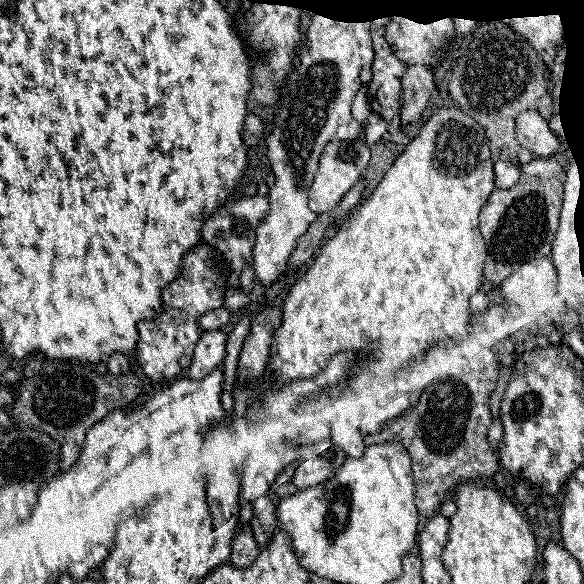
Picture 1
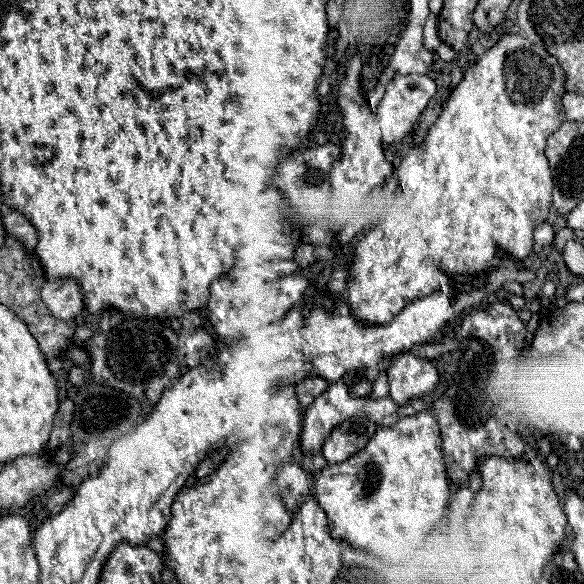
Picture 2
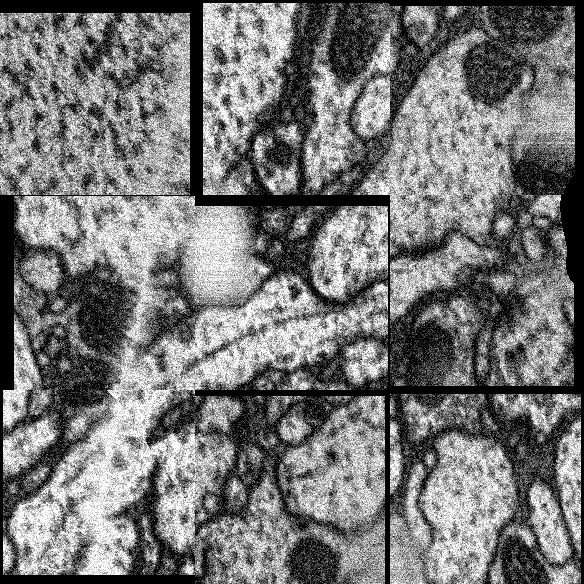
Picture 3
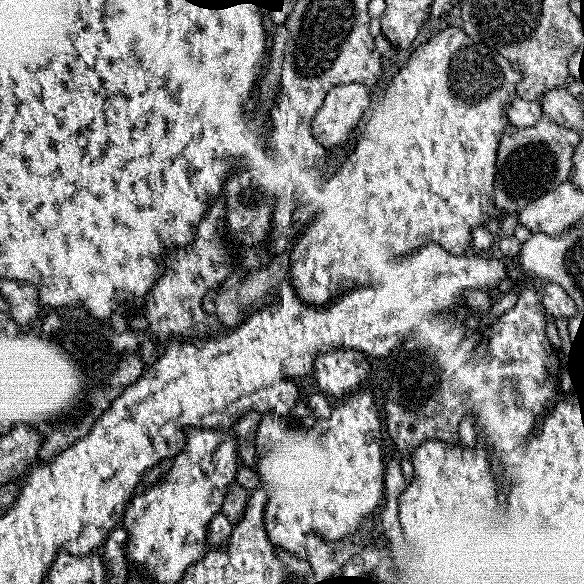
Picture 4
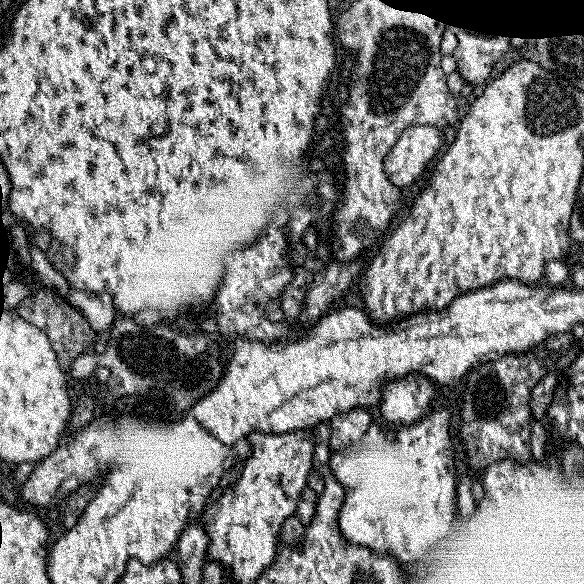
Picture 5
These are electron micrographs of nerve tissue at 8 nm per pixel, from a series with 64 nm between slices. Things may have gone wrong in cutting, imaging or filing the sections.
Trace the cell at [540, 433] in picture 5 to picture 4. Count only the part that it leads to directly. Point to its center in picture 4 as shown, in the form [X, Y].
[467, 432]

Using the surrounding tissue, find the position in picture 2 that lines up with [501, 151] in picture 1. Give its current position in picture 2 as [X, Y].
[568, 84]

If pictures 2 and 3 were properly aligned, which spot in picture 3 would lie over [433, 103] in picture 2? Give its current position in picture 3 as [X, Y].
[395, 103]

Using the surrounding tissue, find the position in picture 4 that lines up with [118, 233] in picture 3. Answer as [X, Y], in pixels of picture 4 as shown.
[87, 267]

